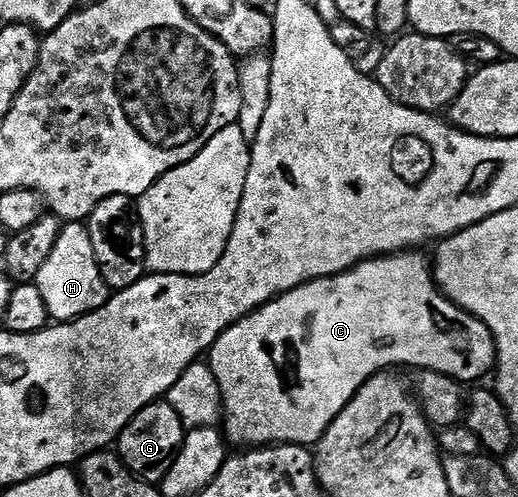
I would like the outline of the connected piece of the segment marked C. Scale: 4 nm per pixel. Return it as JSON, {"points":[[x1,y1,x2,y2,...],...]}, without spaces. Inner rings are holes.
{"points":[[407,250,405,252,396,252,393,256,380,256,372,260,366,260,363,264,358,264,355,268,349,268,346,272,341,272,335,276,325,276,319,280,313,280,307,284,302,284,296,290,288,290,283,296,277,296,275,300,268,301,263,308,257,308,252,314,248,314,244,318,240,318,233,326,226,328,218,336,218,341,215,342,213,348,208,353,208,368,212,373,214,372,214,380,218,383,218,388,222,391,220,395,220,404,224,409,224,416,226,412,226,432,230,435,230,440,234,446,269,446,271,444,304,444,307,446,317,445,322,436,328,430,328,426,332,426,335,418,344,410,344,406,348,406,348,402,352,402,352,398,360,390,360,386,364,386,366,381,371,380,373,376,385,373,393,364,407,364,410,370,426,369,428,371,438,371,440,374,451,376,457,382,465,382,464,380,478,380,481,376,489,377,496,367,498,359,498,352,494,349,494,333,491,332,489,326,483,320,477,320,471,312,465,312,458,305,451,302,451,300,442,293,442,289,438,287,434,279,434,270,431,261,426,261,425,251,422,250]]}

